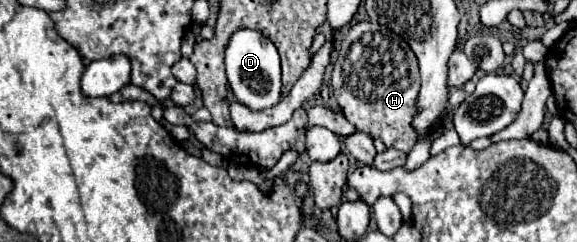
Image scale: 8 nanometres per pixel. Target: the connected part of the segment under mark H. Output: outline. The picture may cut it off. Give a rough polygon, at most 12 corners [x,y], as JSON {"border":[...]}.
{"border":[[361,21],[333,63],[345,119],[409,153],[419,93],[411,47]]}

